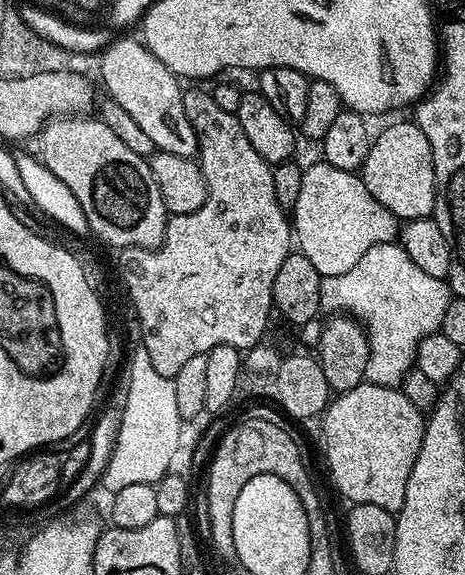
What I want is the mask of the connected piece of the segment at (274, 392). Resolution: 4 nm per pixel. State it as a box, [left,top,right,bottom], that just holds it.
[238,335,333,419]

